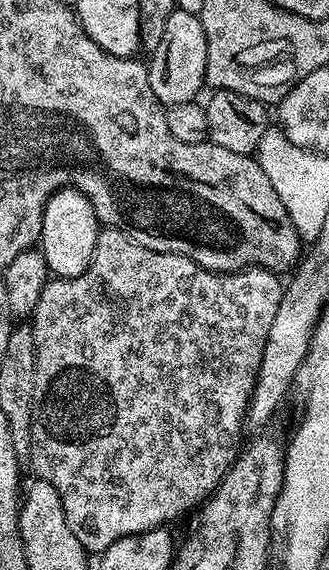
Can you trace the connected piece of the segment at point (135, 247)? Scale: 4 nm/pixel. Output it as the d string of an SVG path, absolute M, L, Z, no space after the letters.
M107 227L100 230L91 264L87 266L85 273L81 273L72 279L48 278L45 289L41 289L41 301L37 301L33 324L30 326L31 332L35 337L35 348L37 349L37 381L35 382L35 404L31 410L31 453L29 464L31 463L32 469L35 470L34 474L38 478L49 481L49 485L53 485L53 489L57 489L57 493L61 497L61 505L65 509L65 521L69 521L69 529L73 529L73 533L77 536L77 541L81 541L81 545L88 553L101 553L105 549L109 549L109 545L113 545L113 541L121 541L121 537L145 533L154 529L154 527L170 524L170 519L175 519L178 515L185 514L190 507L192 509L198 508L210 496L211 492L218 487L223 476L231 470L237 454L237 448L240 446L239 434L242 433L243 427L245 428L247 406L251 403L251 394L255 388L257 373L261 369L261 357L265 353L265 341L269 337L269 328L273 326L273 321L277 317L277 305L281 305L284 284L282 282L279 283L279 279L280 276L276 272L266 271L264 267L245 267L241 271L228 271L226 273L210 271L201 266L200 263L194 263L192 259L184 255L174 255L168 251L149 249L145 245L133 241L128 232L120 231L117 227Z

